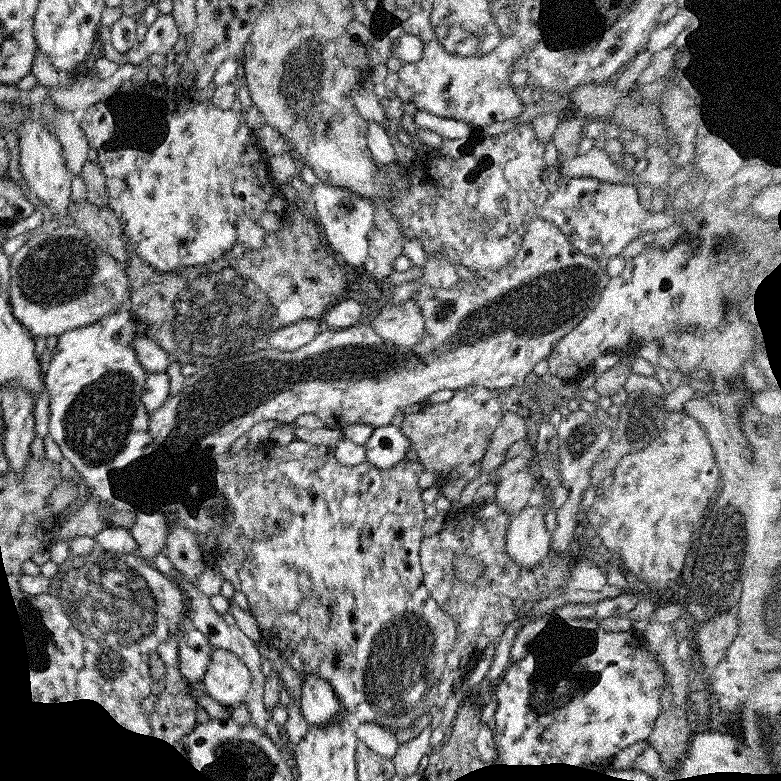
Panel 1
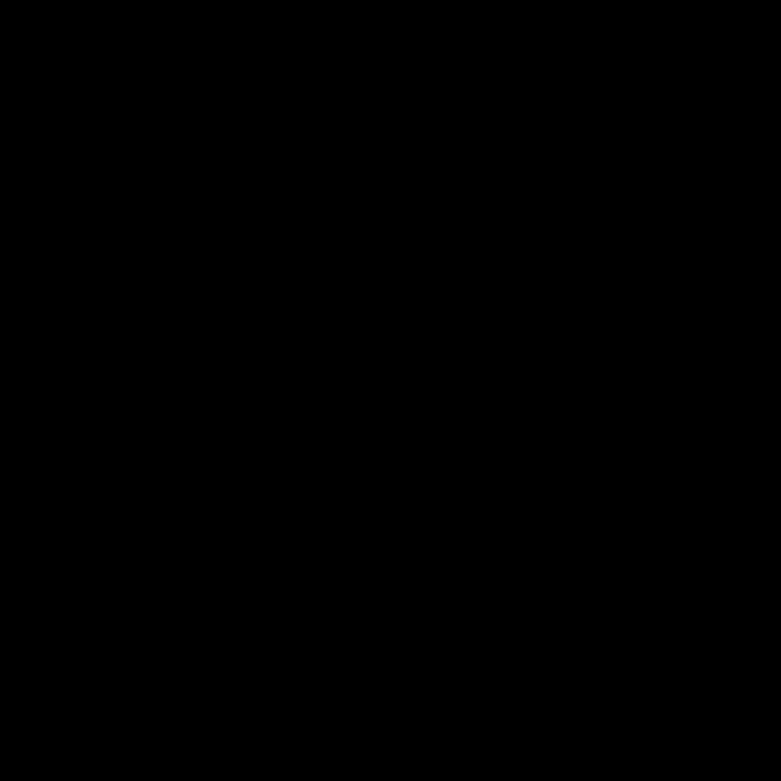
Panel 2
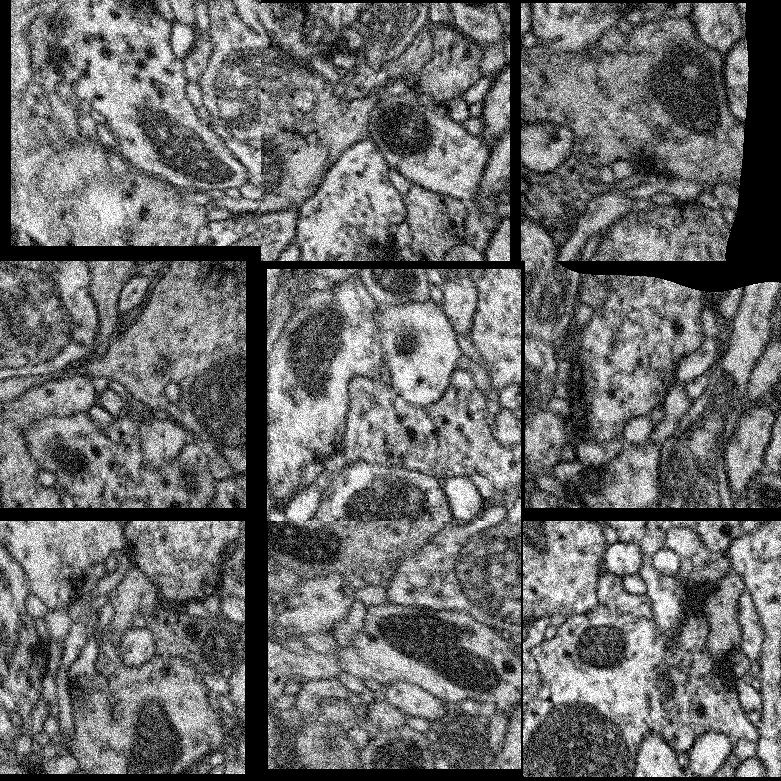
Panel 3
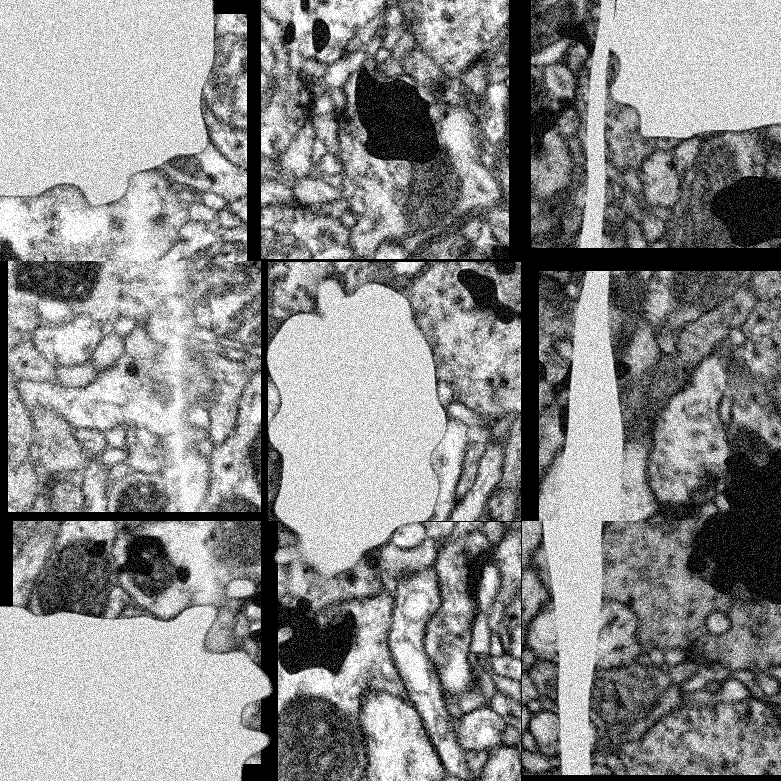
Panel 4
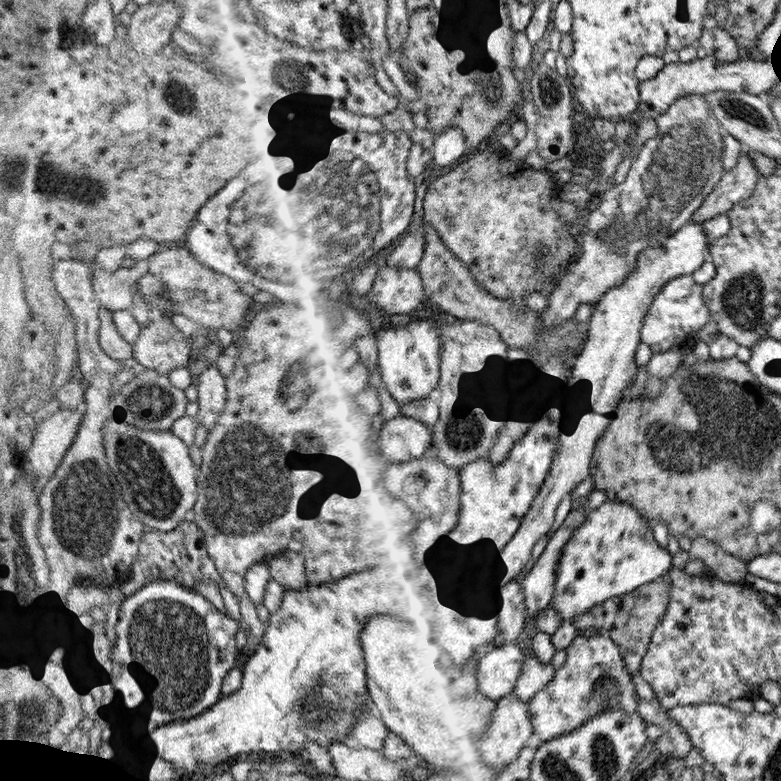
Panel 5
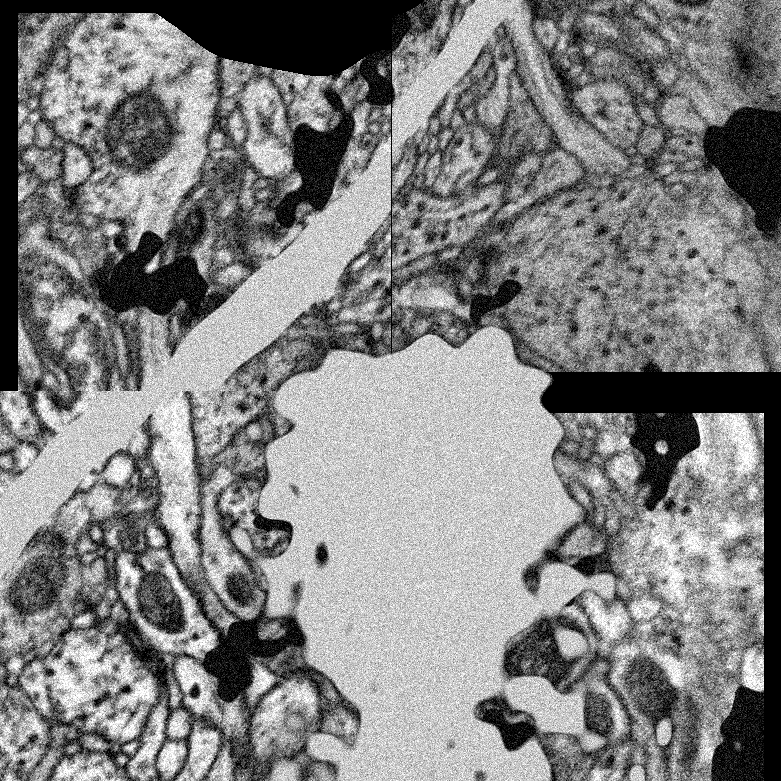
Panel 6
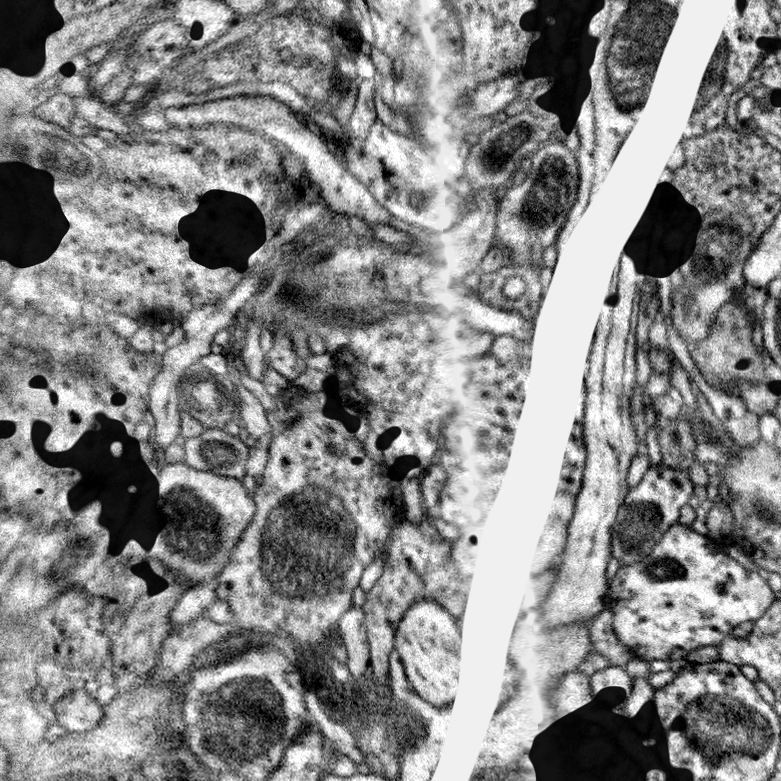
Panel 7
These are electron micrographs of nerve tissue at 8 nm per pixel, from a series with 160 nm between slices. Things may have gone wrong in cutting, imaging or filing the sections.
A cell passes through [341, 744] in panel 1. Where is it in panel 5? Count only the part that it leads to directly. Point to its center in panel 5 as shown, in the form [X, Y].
[406, 686]

